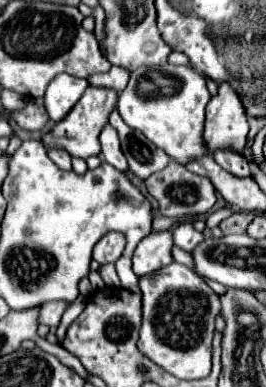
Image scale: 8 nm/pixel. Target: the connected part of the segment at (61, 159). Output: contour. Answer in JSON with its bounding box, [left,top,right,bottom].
[47,150,71,170]

